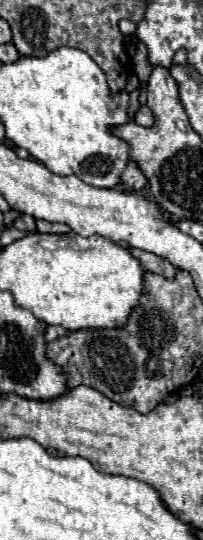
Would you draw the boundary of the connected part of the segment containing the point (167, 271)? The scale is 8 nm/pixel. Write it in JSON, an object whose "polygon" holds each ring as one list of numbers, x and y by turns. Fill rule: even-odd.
{"polygon":[[130,249,130,251,132,251,132,255,142,263,142,267,144,267,148,273,156,273,156,275,162,275,162,277,166,277,166,279,174,279,174,277,176,277,178,269,176,269,170,261,166,261,166,259,162,259,162,257,156,257,154,253,144,253,144,251,140,251,140,249]]}

